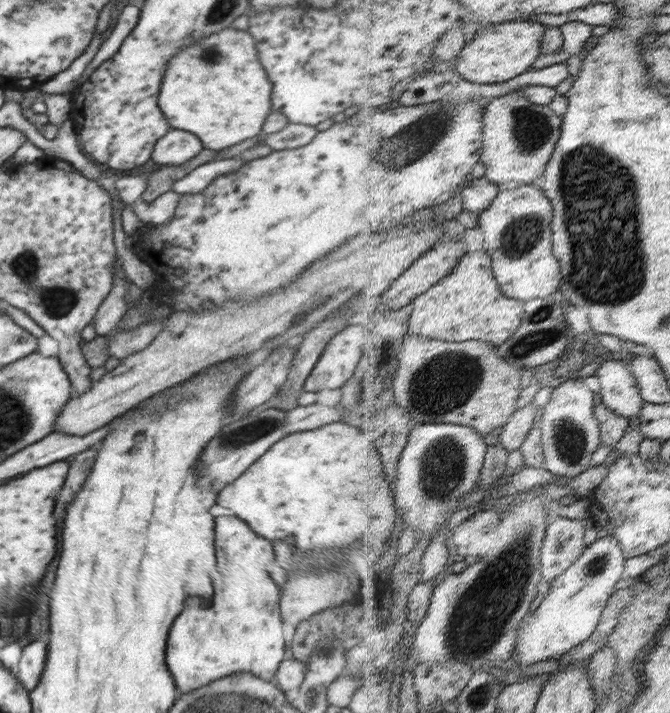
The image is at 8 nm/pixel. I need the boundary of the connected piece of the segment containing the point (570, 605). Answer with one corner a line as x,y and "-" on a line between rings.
608,534
592,543
584,555
553,583
549,595
541,599
526,618
516,650
520,664
540,664
584,644
596,632
618,582
626,576
628,562
626,550
616,536

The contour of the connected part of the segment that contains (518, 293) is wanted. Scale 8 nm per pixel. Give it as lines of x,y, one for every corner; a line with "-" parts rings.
533,183
512,185
502,189
494,204
479,216
478,223
484,237
484,248
494,257
494,272
498,282
506,296
511,299
520,299
526,303
540,297
552,296
554,292
561,290
564,275
561,260
556,256
553,242
552,222
556,214
554,205
546,191

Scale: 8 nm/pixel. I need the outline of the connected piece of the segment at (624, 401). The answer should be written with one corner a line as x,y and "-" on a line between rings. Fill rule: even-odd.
603,360
603,364
598,368
596,375
600,377
600,383
602,385
602,401
608,405
608,407
615,410
620,416
626,416
626,418
638,418
641,416
644,410
644,404
646,404
646,399
642,395
642,389
640,387
640,382
634,371
632,371
632,366
629,360

